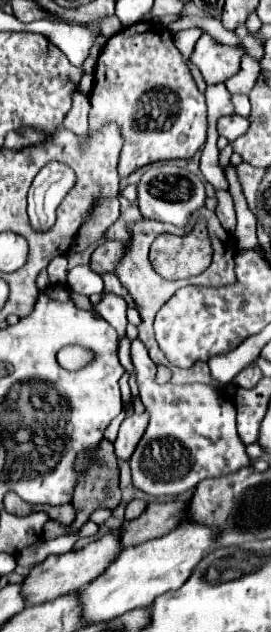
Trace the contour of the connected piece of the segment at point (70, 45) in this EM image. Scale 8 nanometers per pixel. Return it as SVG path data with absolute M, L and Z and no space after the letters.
M48 19L32 21L28 25L18 21L18 31L22 31L22 29L46 35L62 53L66 53L70 63L78 65L78 67L82 67L82 63L88 57L88 51L94 43L104 45L104 41L106 41L104 35L100 35L96 39L86 27L72 25L72 23L56 23L56 21L48 21Z

